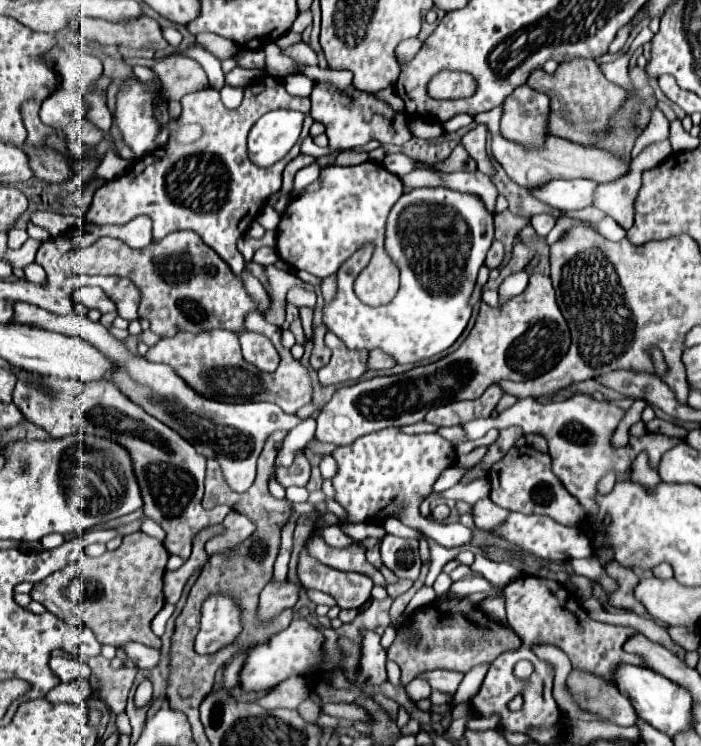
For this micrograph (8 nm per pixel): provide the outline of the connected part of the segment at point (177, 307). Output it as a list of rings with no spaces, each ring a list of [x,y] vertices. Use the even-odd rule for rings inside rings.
[[[172,231],[162,241],[150,243],[144,249],[132,249],[124,241],[114,237],[100,237],[92,249],[84,249],[84,271],[100,275],[118,275],[130,279],[140,291],[140,317],[150,321],[150,329],[160,337],[174,337],[178,331],[202,333],[210,329],[242,331],[244,315],[254,307],[254,301],[246,295],[240,277],[194,233],[194,231]]]

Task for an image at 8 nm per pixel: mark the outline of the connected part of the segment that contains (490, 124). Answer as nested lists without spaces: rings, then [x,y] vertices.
[[[502,106],[495,107],[488,112],[475,115],[474,121],[477,124],[485,124],[489,131],[494,132],[494,135],[500,134],[500,119],[502,116],[502,111]]]

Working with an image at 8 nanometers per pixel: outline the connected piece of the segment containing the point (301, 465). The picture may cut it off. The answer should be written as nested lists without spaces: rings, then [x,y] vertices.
[[[304,449],[296,451],[294,463],[290,467],[278,467],[276,469],[276,479],[282,487],[306,487],[308,479],[310,479],[310,463],[304,455]]]

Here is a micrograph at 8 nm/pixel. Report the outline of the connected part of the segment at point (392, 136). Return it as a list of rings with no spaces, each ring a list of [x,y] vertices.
[[[318,81],[314,83],[312,89],[312,109],[310,115],[314,121],[324,123],[326,127],[326,135],[330,139],[330,147],[321,148],[313,142],[313,138],[306,137],[301,144],[301,153],[311,155],[316,159],[332,153],[332,151],[340,151],[340,149],[350,149],[350,147],[362,147],[370,141],[378,141],[380,145],[404,145],[408,139],[412,139],[412,131],[408,129],[410,117],[404,111],[394,111],[390,103],[378,99],[374,93],[366,93],[366,91],[358,91],[354,85],[346,87],[346,89],[338,89],[332,83],[326,81]]]

